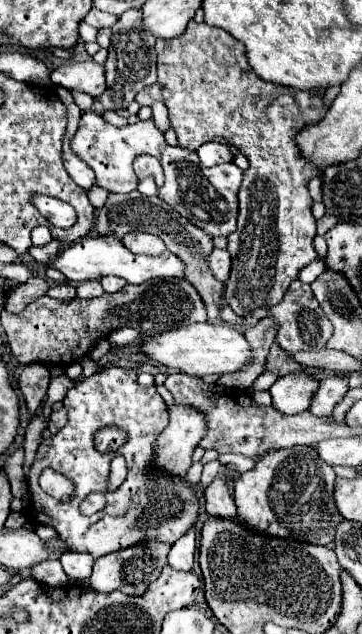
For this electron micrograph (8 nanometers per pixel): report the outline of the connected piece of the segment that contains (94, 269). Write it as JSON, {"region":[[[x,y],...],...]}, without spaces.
{"region":[[[85,237],[85,239],[77,241],[75,245],[71,245],[69,249],[65,249],[61,255],[57,255],[47,265],[59,269],[71,281],[101,279],[105,275],[123,277],[127,283],[135,283],[135,285],[139,285],[143,281],[149,281],[153,277],[185,279],[185,263],[181,263],[181,259],[177,255],[173,255],[171,251],[165,251],[163,255],[157,255],[157,257],[153,257],[153,255],[151,257],[149,255],[135,255],[129,249],[125,249],[121,241],[117,241],[113,237]]]}

